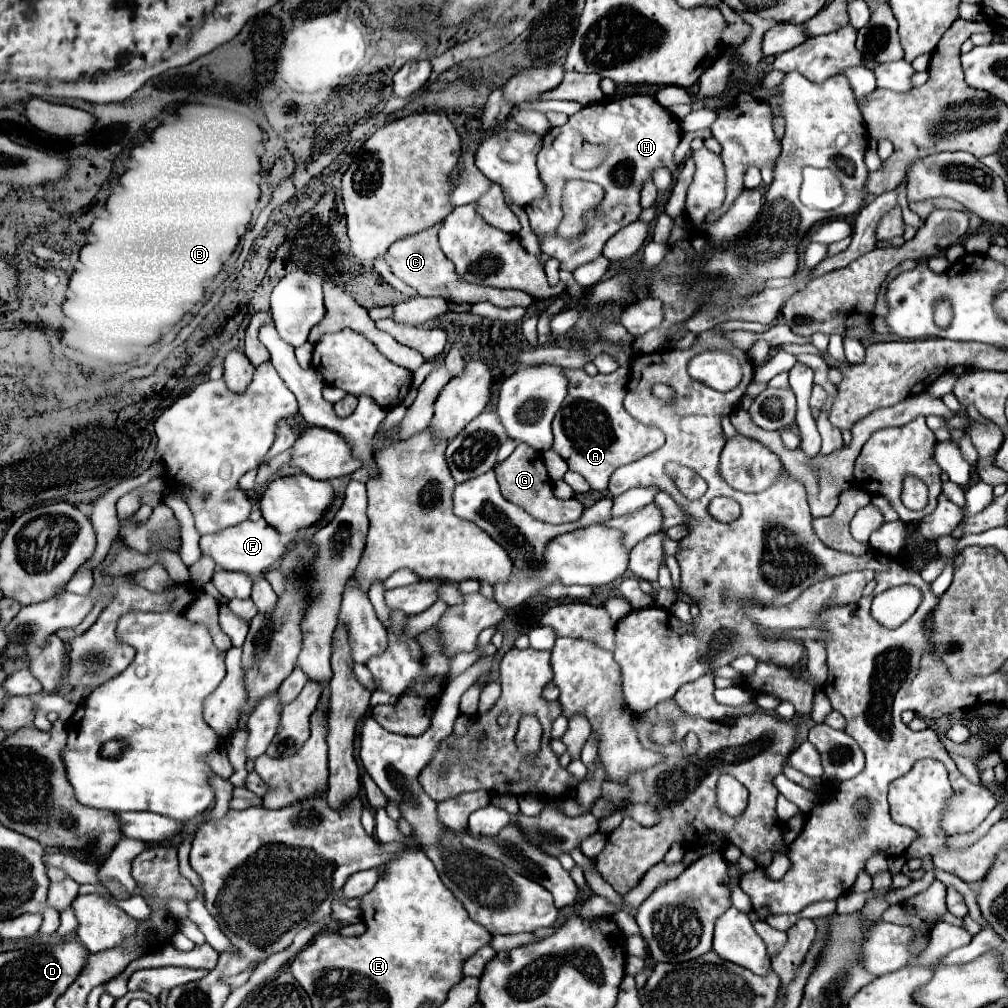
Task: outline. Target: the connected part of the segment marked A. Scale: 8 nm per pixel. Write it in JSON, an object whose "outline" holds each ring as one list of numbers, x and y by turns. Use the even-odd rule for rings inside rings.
{"outline":[[563,368,563,372,569,380,569,392,553,420,553,450,569,464,569,470,579,472,593,490,603,492,615,468,661,448,665,434,659,428,641,424,623,408,627,368,607,376,589,376,583,368]]}

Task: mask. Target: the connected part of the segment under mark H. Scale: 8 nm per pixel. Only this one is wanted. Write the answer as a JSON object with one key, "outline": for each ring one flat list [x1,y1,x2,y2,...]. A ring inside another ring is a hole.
{"outline":[[641,94,589,104,581,112,569,116,567,124,551,128,543,136,543,148,537,154,537,168,545,184,545,198,533,200,533,204,525,206,531,228,537,234,545,236,545,240,541,242,541,250,557,258,561,262,561,270,567,270,567,272,573,272,577,266,599,258,607,240,615,232,619,232,621,228,625,228,627,224,639,218,641,214,639,194,643,186,653,178,653,172,657,168,667,168,669,172,677,168,673,152,677,144,681,142,681,136,683,136,681,122,673,118,659,102,655,102,655,98,641,96],[585,140,591,144,605,144,609,148,607,158,597,168,591,168,591,170,581,170,571,164,571,156,577,150,581,150,581,144],[567,178,589,180,605,188,605,198,599,206,601,216,597,218,595,212,587,214,589,230,579,240,563,240,555,236,555,228,559,226,559,220,563,218,559,200,563,192,563,182]]}

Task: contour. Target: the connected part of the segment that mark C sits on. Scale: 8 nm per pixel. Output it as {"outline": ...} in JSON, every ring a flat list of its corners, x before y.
{"outline":[[435,224,423,232,417,232,405,240,395,242,385,254,385,262,391,266,391,272,423,296,449,294,457,302,469,302,469,304,491,302,491,304,501,306,501,308,511,306,511,290,497,290,497,288,489,288,489,286,481,286,481,284,467,284,457,276,455,266,445,258,445,254,439,248,439,242,437,242,439,228,441,228,441,224]]}

